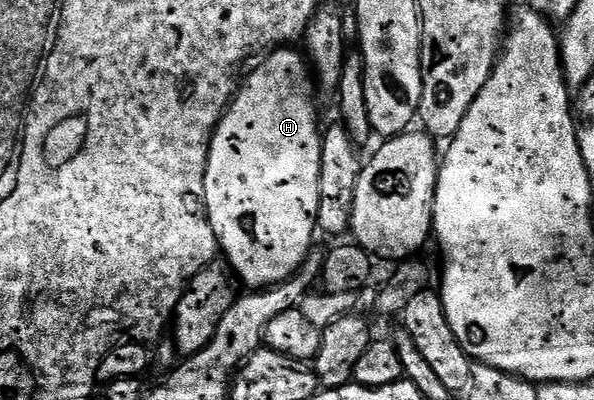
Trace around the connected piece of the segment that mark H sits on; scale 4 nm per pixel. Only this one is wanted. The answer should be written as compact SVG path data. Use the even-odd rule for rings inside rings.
M275 48L266 55L267 58L251 75L242 79L237 93L231 100L230 107L223 119L219 121L219 127L211 137L209 148L209 160L205 172L205 196L203 204L207 207L207 219L211 221L211 227L215 238L219 242L222 257L231 261L233 269L239 273L238 281L244 282L247 288L270 288L281 282L294 278L300 270L304 269L307 253L311 250L311 241L317 235L317 219L319 217L319 193L321 192L321 166L323 164L323 136L324 131L319 130L319 106L315 103L315 90L317 82L313 77L312 67L308 59L295 51L295 48Z

